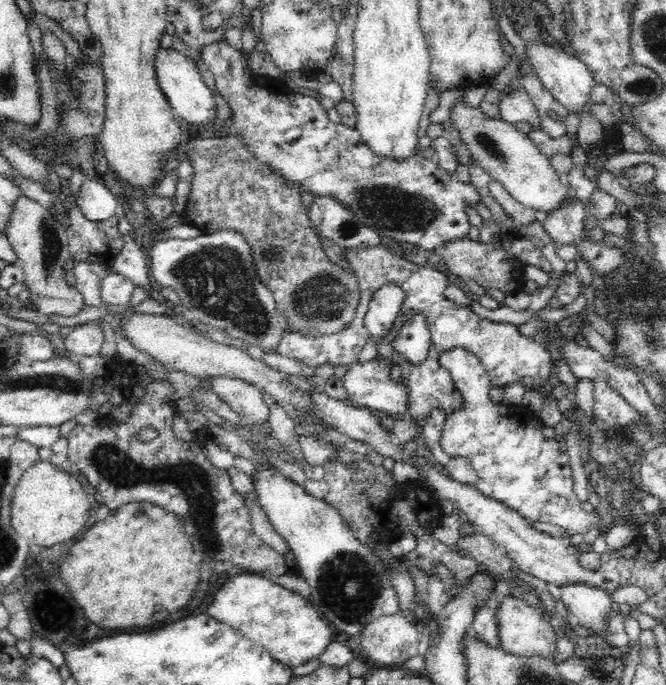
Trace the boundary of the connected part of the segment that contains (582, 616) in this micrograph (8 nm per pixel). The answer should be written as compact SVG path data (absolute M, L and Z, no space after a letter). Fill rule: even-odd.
M583 581L562 583L559 587L561 600L577 624L592 630L592 634L602 634L608 628L613 600L606 591Z

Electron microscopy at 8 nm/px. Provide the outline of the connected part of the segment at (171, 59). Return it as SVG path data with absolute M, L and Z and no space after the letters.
M158 48L153 56L153 70L161 94L168 99L168 106L173 108L178 119L186 120L190 124L206 124L216 118L214 94L204 83L195 61L173 48Z

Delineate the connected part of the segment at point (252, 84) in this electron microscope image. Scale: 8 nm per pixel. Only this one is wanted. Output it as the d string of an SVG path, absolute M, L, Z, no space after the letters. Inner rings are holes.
M210 41L200 49L205 65L216 78L215 85L219 94L222 94L222 98L230 106L234 118L230 132L234 132L240 138L241 146L257 162L268 166L273 174L280 175L289 183L294 182L294 188L304 188L310 194L316 194L318 199L332 199L342 204L342 207L366 221L369 228L386 240L396 238L396 242L403 246L412 242L412 246L425 254L434 253L434 250L444 247L450 240L468 236L471 224L466 207L475 208L477 204L483 203L474 184L460 182L455 173L446 172L434 158L425 158L419 152L398 158L378 156L368 148L355 128L330 121L318 98L296 93L282 78L244 72L247 59L241 54L241 50L234 50L226 42Z

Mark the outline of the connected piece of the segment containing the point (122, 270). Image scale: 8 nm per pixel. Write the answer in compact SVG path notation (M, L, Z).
M127 239L122 252L116 256L113 268L128 279L132 279L132 283L151 291L149 265L142 254L142 250L135 244L134 240Z

